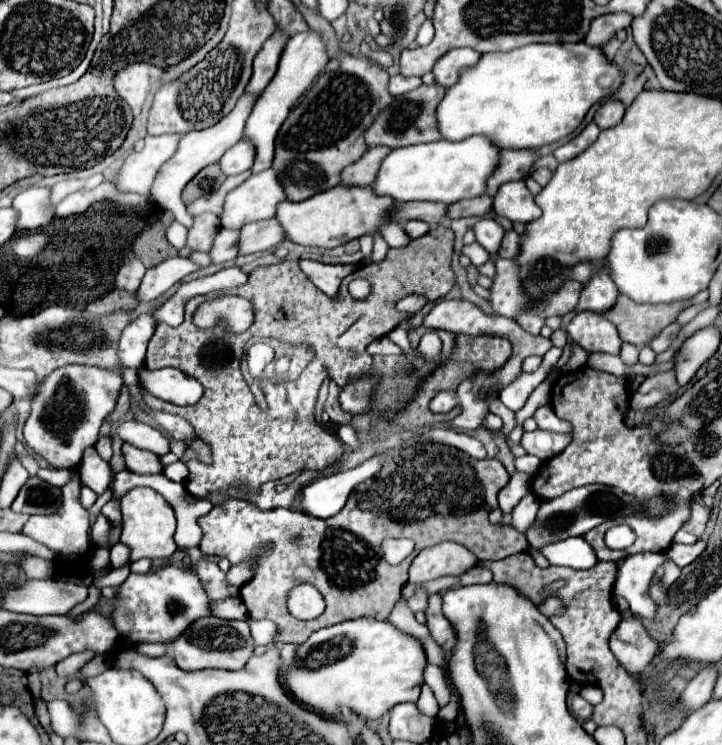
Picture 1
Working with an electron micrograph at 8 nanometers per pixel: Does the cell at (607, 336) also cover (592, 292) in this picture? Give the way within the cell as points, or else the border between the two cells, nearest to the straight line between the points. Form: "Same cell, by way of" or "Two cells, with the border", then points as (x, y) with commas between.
Two cells, with the border (567, 333), (567, 327), (577, 313), (586, 310), (603, 313)

